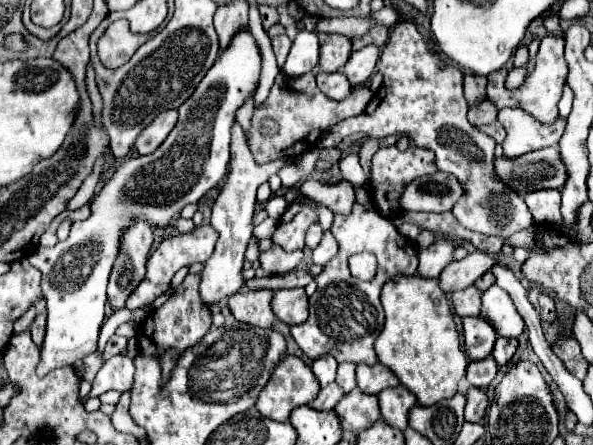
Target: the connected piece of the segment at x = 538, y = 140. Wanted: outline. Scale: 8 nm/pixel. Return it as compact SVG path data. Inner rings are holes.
M503 107L497 119L507 131L507 137L501 143L507 157L517 157L535 149L557 145L565 131L563 117L557 117L553 123L539 123L531 113L523 109Z

